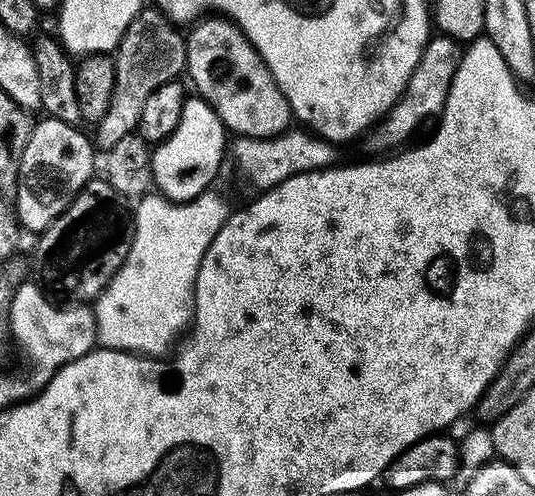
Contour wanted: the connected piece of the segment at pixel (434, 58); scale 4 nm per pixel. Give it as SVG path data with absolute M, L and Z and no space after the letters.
M444 35L430 36L429 42L423 47L423 55L419 55L419 63L401 98L372 129L364 134L363 142L365 141L366 147L373 152L370 154L385 155L390 151L400 150L410 140L408 137L428 117L436 118L445 110L447 95L451 91L451 79L455 79L455 71L461 62L462 52L462 42L455 38Z

